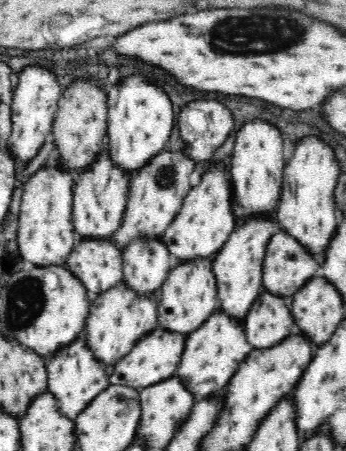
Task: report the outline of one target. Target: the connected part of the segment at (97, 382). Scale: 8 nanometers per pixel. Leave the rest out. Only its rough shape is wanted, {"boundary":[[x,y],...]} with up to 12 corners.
{"boundary":[[81,338],[47,360],[47,393],[75,423],[110,386]]}

